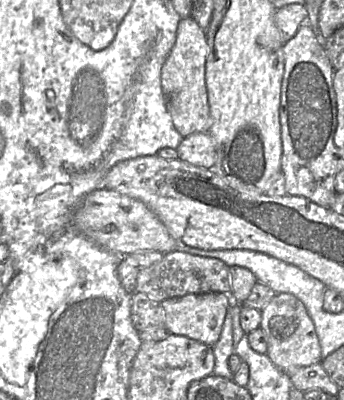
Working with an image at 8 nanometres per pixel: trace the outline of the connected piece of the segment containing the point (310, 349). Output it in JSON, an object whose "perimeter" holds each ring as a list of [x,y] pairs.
{"perimeter":[[[276,293],[261,310],[259,328],[266,336],[266,355],[277,368],[284,372],[294,372],[298,368],[321,363],[321,347],[314,323],[304,304],[294,295]]]}

